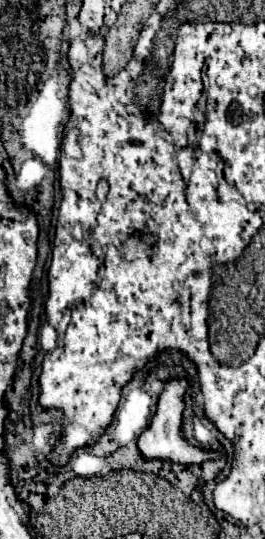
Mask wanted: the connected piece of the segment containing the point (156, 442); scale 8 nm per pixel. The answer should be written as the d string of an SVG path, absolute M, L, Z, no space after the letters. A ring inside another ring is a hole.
M172 378L172 380L164 382L162 394L158 398L156 414L154 414L150 426L138 438L138 450L142 452L142 456L146 460L170 460L170 462L184 464L184 466L204 464L208 460L220 460L220 452L218 450L204 450L200 446L190 444L184 438L182 424L184 424L184 394L186 394L186 390L188 390L186 378Z

